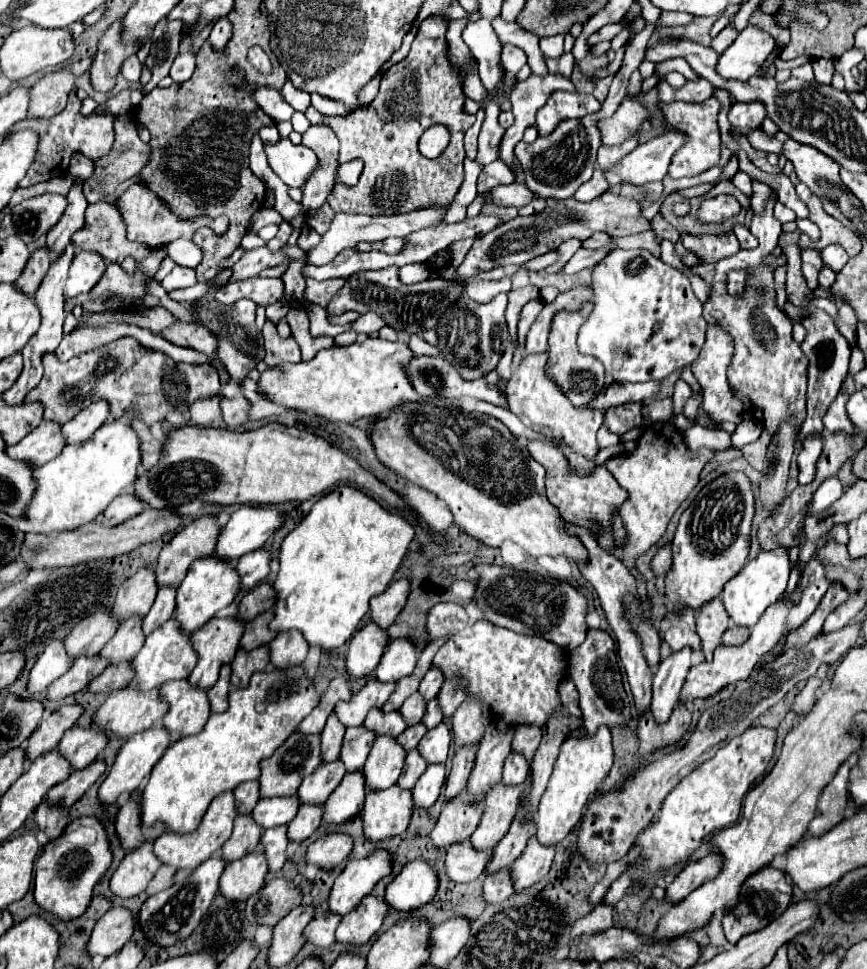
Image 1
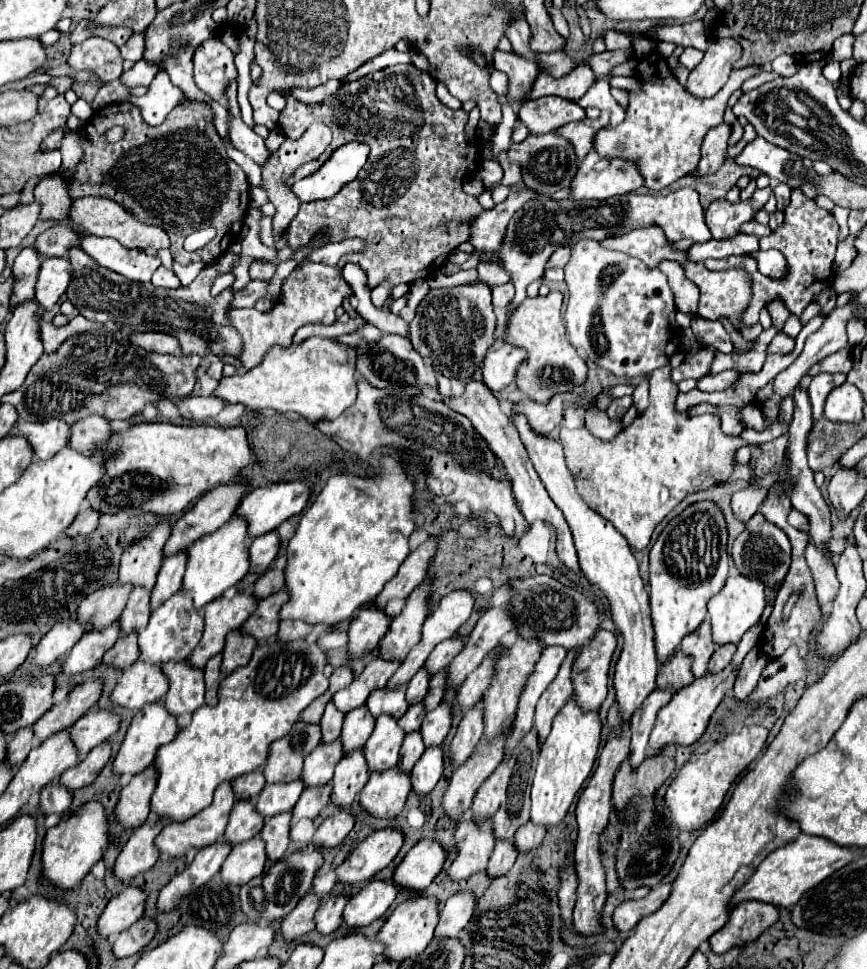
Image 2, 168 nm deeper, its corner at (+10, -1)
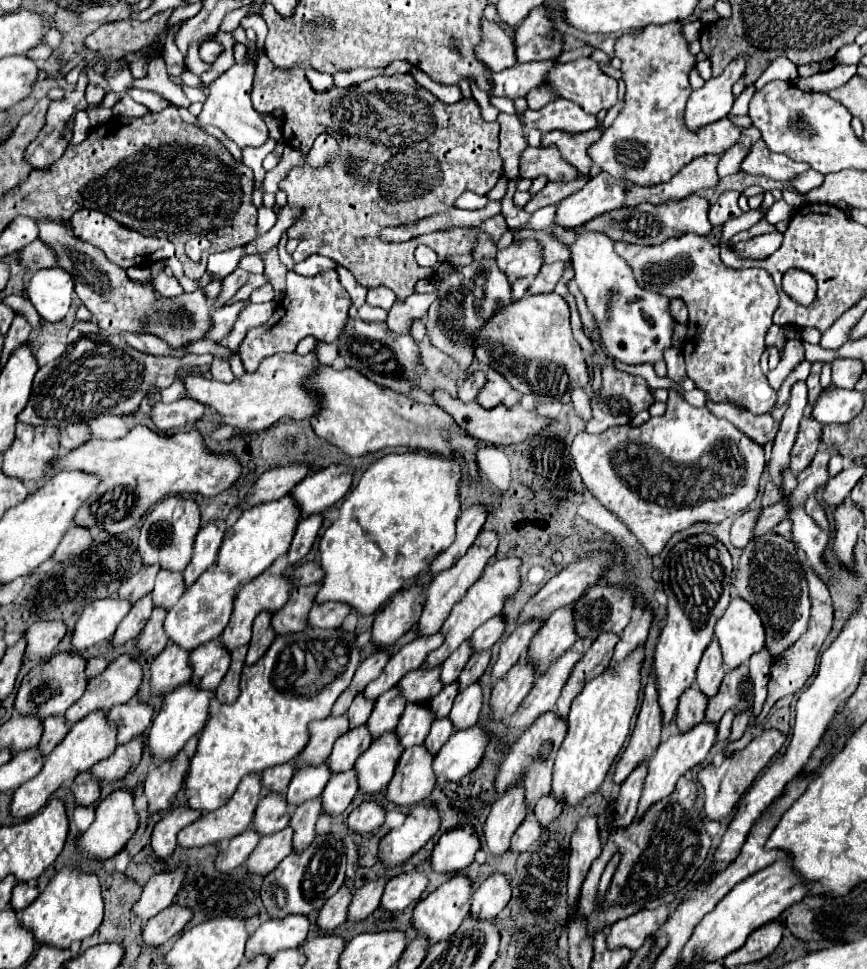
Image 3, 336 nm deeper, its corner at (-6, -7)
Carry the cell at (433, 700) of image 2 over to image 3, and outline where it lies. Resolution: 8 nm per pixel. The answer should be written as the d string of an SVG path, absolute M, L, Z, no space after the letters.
M490 650L476 652L476 654L468 660L468 664L466 664L464 672L462 672L462 674L460 674L460 678L458 678L460 688L466 688L466 686L470 686L472 682L476 682L476 680L484 674L486 666L490 664L490 658L492 658L492 652L490 652Z

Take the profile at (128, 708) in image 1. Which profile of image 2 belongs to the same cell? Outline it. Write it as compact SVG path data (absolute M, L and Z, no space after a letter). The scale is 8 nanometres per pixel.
M136 662L124 668L116 688L110 694L110 702L130 712L138 712L148 702L150 704L160 702L166 692L168 692L168 680L164 680L160 666Z

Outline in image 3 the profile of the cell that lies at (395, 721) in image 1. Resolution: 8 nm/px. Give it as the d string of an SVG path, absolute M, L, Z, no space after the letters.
M420 666L416 672L408 672L408 676L404 676L398 682L398 688L400 694L406 698L406 702L418 704L418 702L432 700L432 696L436 696L436 692L442 690L440 666L436 668Z

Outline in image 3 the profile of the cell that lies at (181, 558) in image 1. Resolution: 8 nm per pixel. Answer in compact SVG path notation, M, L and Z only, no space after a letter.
M296 462L296 464L284 466L284 468L272 468L268 472L264 472L258 478L258 482L254 484L252 498L248 502L242 502L240 510L254 506L254 504L282 498L284 494L292 492L292 488L296 484L300 484L300 480L304 480L308 472L310 472L310 464L304 464L304 462Z

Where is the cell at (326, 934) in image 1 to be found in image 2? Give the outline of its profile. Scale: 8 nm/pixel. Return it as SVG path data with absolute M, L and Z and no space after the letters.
M330 896L330 898L316 910L314 922L316 922L316 930L318 930L322 936L332 934L332 932L340 926L342 910L344 910L346 902L348 902L348 896Z

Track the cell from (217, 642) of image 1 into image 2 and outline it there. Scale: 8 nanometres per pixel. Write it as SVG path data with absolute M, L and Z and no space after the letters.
M236 592L234 598L216 598L204 608L204 636L188 664L192 668L204 668L208 658L216 656L224 648L224 638L228 632L238 630L246 618L254 612L258 600L248 592Z

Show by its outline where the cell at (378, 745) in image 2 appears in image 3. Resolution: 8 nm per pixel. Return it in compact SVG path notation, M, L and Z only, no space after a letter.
M430 702L406 704L406 710L396 726L400 744L404 748L424 744L424 738L428 736L432 722L434 722L434 712L430 708Z

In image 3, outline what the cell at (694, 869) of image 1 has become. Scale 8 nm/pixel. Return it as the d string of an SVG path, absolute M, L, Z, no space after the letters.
M660 906L656 910L642 910L634 916L618 920L606 934L608 948L630 948L636 952L642 948L644 940L654 936L660 926L668 920L668 906Z

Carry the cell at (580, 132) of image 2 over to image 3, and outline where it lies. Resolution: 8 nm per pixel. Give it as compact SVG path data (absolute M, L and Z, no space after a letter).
M598 128L588 130L588 132L580 132L580 134L568 134L568 132L562 132L562 130L552 130L552 132L542 136L540 146L554 146L556 144L556 148L564 156L564 160L568 160L568 164L578 168L580 174L588 174L592 160L586 154L586 150L600 136L602 136L602 130L598 130Z

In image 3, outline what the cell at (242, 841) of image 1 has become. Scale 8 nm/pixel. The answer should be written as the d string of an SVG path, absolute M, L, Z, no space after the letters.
M270 792L262 796L256 814L254 814L254 830L264 836L272 832L280 832L284 826L288 826L288 820L292 816L292 810L288 804L284 804L284 794Z

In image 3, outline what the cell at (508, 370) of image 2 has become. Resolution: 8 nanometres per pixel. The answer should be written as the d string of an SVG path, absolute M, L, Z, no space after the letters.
M488 370L486 384L484 384L484 388L480 388L480 392L476 396L476 402L482 408L496 408L510 390L512 390L512 386L504 380L504 376L500 376L494 370Z

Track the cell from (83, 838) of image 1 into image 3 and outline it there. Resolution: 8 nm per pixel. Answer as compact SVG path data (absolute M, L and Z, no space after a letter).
M114 790L108 798L104 798L98 806L96 806L96 818L92 822L92 826L82 832L76 840L78 850L84 856L92 856L92 858L112 858L118 850L122 850L128 842L128 838L134 836L138 828L138 814L134 810L134 796L130 790Z

